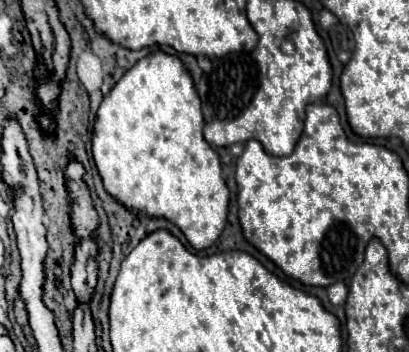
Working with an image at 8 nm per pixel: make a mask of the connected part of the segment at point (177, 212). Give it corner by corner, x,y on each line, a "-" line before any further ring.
154,51
128,69
104,97
96,113
92,133
92,157
106,191
128,209
134,209
138,215
166,217
174,221
190,245
198,251
208,249
220,237
226,225
230,201
230,191
222,177
220,157
204,139
202,129
202,101
188,69
176,55

